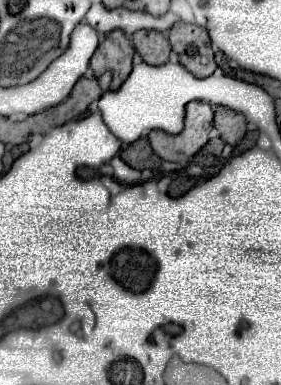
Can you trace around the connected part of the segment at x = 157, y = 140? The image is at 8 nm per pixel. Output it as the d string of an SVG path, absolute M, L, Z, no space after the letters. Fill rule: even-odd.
M193 101L187 103L185 129L179 135L159 135L159 131L149 133L149 143L153 151L165 161L189 161L209 139L213 123L213 109L207 103Z

